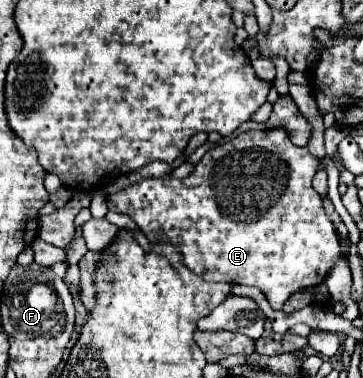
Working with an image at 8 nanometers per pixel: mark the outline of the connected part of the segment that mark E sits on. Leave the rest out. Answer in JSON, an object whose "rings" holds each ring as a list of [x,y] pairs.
{"rings":[[[275,127],[275,129],[263,129],[263,131],[245,131],[239,133],[235,139],[231,139],[225,145],[217,145],[213,149],[209,149],[203,159],[195,165],[193,173],[187,175],[185,179],[175,179],[175,177],[161,177],[161,179],[141,179],[117,193],[113,193],[109,197],[109,209],[117,211],[117,213],[125,213],[129,215],[139,229],[147,235],[149,241],[157,243],[157,241],[169,241],[179,253],[181,253],[181,263],[185,263],[185,267],[189,267],[191,271],[195,271],[195,275],[201,275],[205,281],[225,281],[225,283],[235,283],[235,285],[253,285],[257,289],[261,289],[269,301],[269,305],[273,309],[283,309],[285,301],[303,289],[311,289],[319,283],[325,281],[327,273],[331,271],[331,267],[337,263],[339,255],[341,255],[341,245],[339,245],[339,237],[337,231],[331,223],[331,219],[325,215],[323,209],[323,201],[321,197],[315,193],[315,189],[311,187],[311,179],[317,173],[317,165],[319,159],[315,159],[307,147],[297,147],[291,143],[287,131],[283,127]]]}

